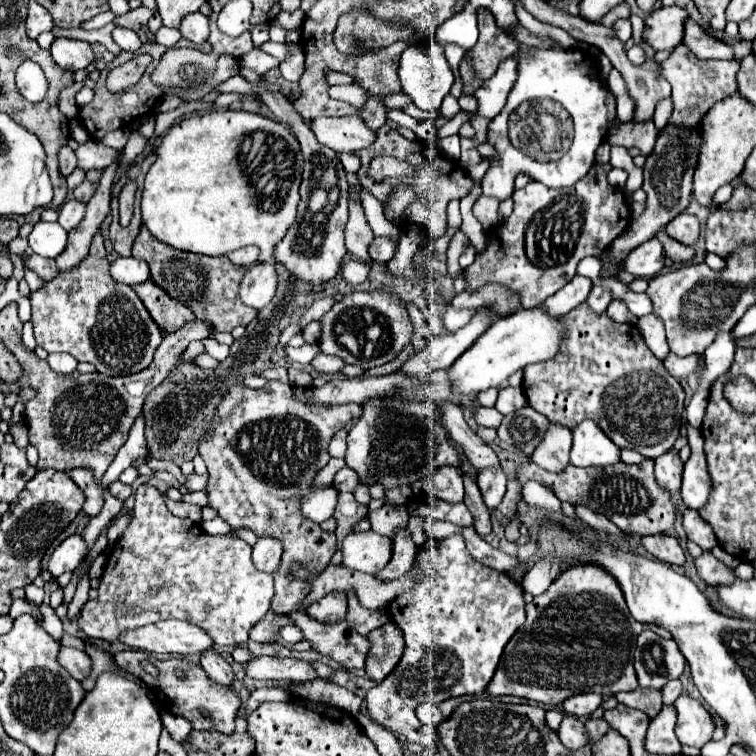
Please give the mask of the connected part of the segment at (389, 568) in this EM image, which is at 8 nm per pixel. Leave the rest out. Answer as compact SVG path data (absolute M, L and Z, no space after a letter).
M399 530L395 540L393 540L393 558L391 562L383 568L383 572L377 572L379 580L395 580L403 574L407 574L407 570L411 568L411 564L417 558L417 546L411 540L409 530Z

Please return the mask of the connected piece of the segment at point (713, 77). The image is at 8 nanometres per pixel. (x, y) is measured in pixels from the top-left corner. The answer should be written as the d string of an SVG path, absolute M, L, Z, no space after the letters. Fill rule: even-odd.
M681 44L661 64L661 72L673 88L675 110L673 110L669 122L681 124L681 126L695 126L715 102L731 96L737 90L735 76L739 72L739 62L737 60L699 60L699 58L695 58L695 54L689 48L685 48Z

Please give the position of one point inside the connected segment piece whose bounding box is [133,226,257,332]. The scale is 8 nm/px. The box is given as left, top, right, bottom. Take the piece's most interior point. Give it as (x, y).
(205, 284)

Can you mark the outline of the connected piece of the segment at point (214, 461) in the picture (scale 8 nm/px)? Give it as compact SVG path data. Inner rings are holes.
M267 382L263 388L253 390L247 386L231 386L223 394L223 400L219 402L215 416L209 424L207 434L199 442L199 454L207 464L209 470L209 506L219 512L219 516L231 526L231 528L249 528L255 534L269 534L283 544L283 558L281 568L275 574L275 596L271 600L271 610L277 614L293 612L295 606L311 592L303 580L291 580L287 576L287 568L291 564L307 564L311 572L321 572L331 556L337 550L337 540L333 534L323 532L319 524L305 520L299 512L299 500L303 494L311 492L311 480L313 476L329 462L327 446L337 430L341 430L351 420L357 420L361 416L359 404L315 404L311 398L311 390L281 384L281 382Z

